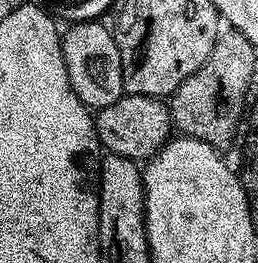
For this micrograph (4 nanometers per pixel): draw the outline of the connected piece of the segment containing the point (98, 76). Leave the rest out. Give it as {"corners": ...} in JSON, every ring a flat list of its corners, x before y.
{"corners":[[84,21,65,30,61,38,63,59,66,61,67,75,71,88,91,110,97,111,114,104,125,94,122,77,121,54,118,51,113,30,96,21]]}

